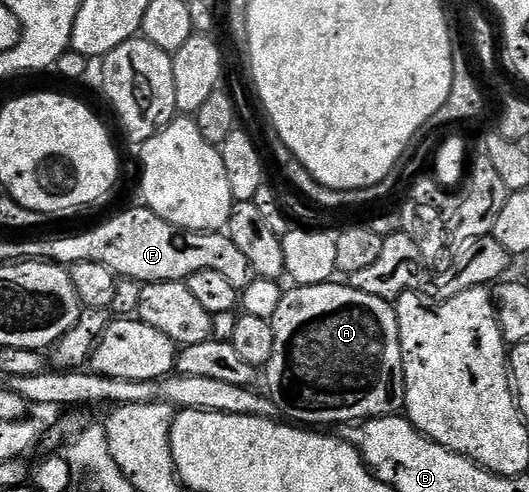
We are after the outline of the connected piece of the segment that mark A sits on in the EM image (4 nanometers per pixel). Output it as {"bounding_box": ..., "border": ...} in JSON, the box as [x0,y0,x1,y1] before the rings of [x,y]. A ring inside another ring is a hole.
{"bounding_box":[264,282,406,426],"border":[[[327,282],[318,285],[297,285],[283,291],[280,306],[276,306],[274,319],[270,321],[276,334],[276,342],[272,345],[272,358],[264,369],[270,401],[279,413],[283,412],[287,421],[298,426],[326,426],[322,424],[338,424],[345,426],[364,420],[374,420],[378,416],[393,416],[401,413],[406,407],[406,379],[404,378],[404,358],[400,346],[400,326],[395,305],[384,298],[376,298],[372,294],[364,294],[364,290],[356,290],[349,283]]]}

